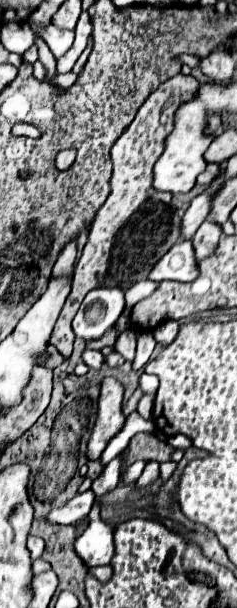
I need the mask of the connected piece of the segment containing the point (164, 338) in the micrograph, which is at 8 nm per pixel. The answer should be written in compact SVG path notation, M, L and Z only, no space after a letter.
M163 321L157 329L155 329L155 339L159 343L171 343L173 337L179 331L179 323L177 321Z

